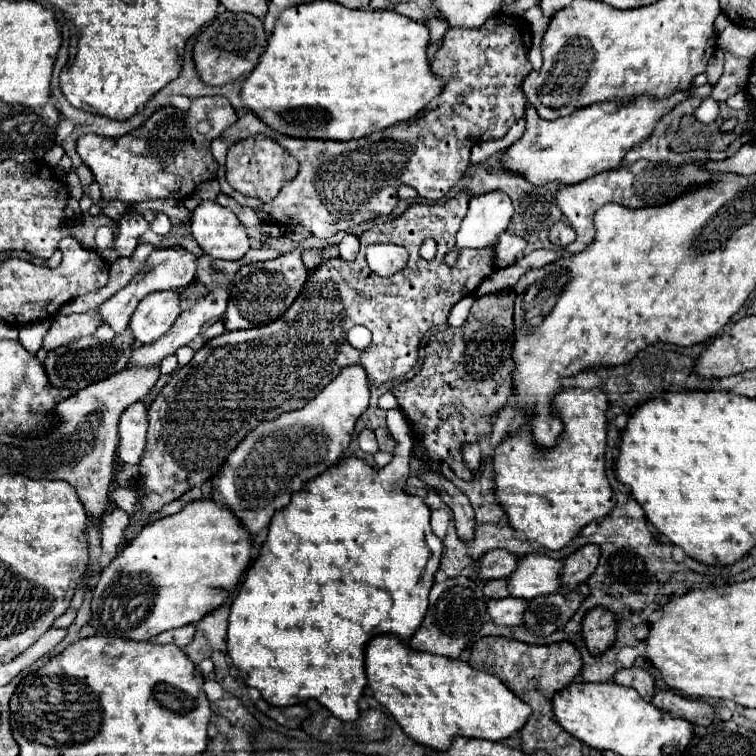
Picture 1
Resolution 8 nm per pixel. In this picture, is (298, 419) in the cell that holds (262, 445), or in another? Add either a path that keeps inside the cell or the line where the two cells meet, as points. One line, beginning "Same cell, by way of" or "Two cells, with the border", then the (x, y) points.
Same cell, by way of (281, 436)

